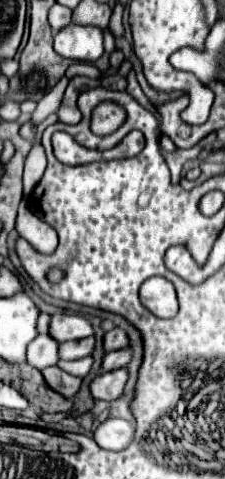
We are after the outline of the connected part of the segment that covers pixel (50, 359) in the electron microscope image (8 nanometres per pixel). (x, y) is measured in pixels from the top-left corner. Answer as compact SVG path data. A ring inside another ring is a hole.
M49 333L37 335L37 339L27 347L29 365L33 365L37 369L57 365L59 363L57 347L59 347L59 341L53 341L53 337L49 337Z

